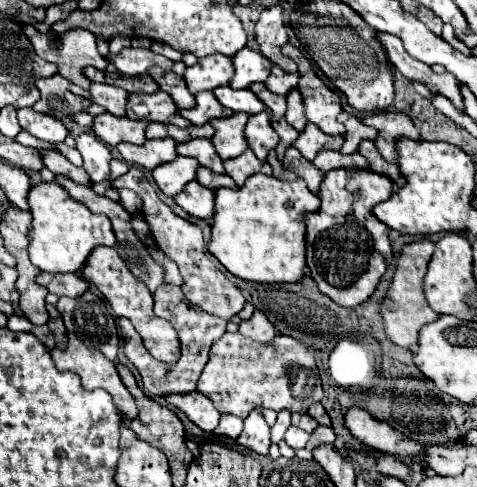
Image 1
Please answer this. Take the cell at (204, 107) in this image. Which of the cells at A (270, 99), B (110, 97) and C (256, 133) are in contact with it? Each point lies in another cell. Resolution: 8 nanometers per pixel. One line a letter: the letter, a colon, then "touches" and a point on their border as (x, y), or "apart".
A: apart
B: apart
C: apart

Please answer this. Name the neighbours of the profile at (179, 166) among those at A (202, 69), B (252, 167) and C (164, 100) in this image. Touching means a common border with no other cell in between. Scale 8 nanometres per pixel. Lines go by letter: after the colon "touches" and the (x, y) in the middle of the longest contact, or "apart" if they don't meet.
A: apart
B: apart
C: apart

